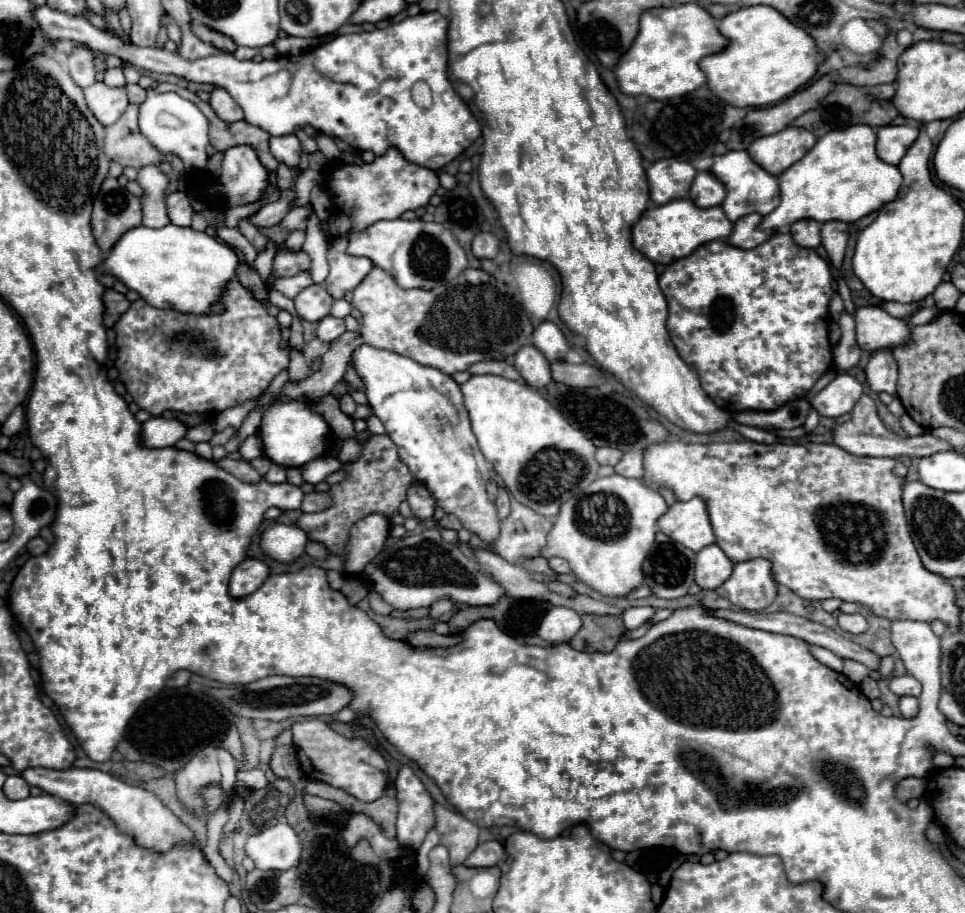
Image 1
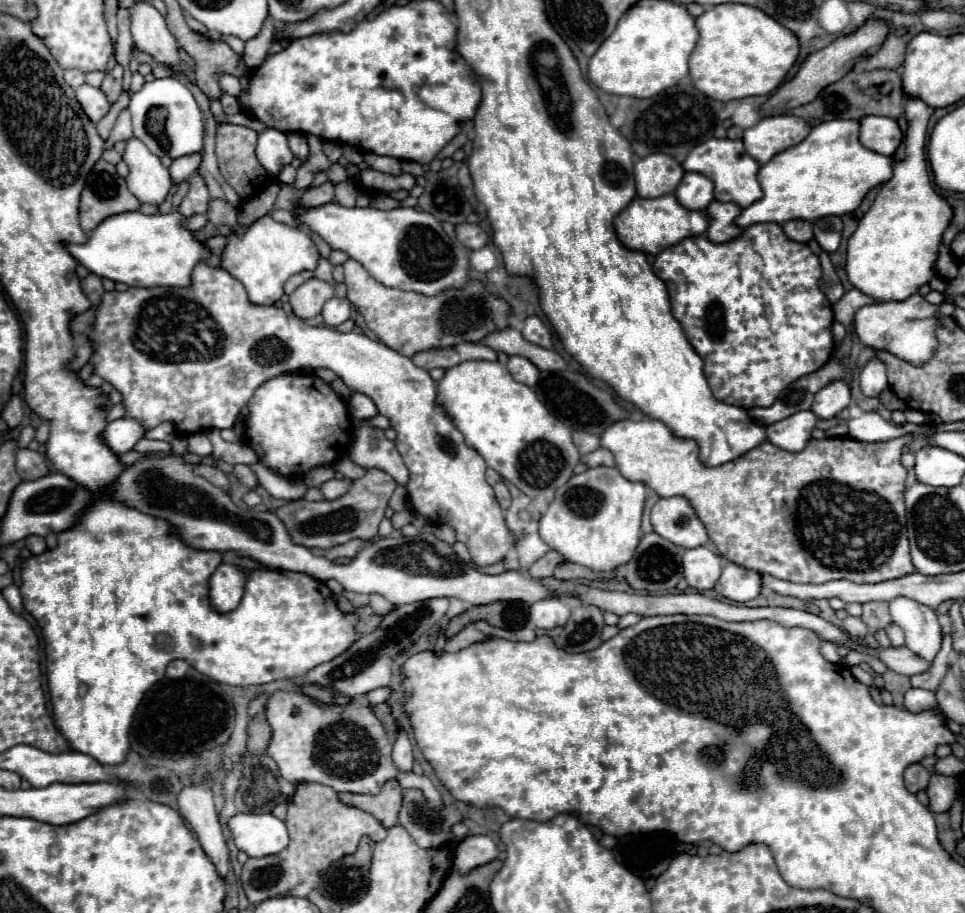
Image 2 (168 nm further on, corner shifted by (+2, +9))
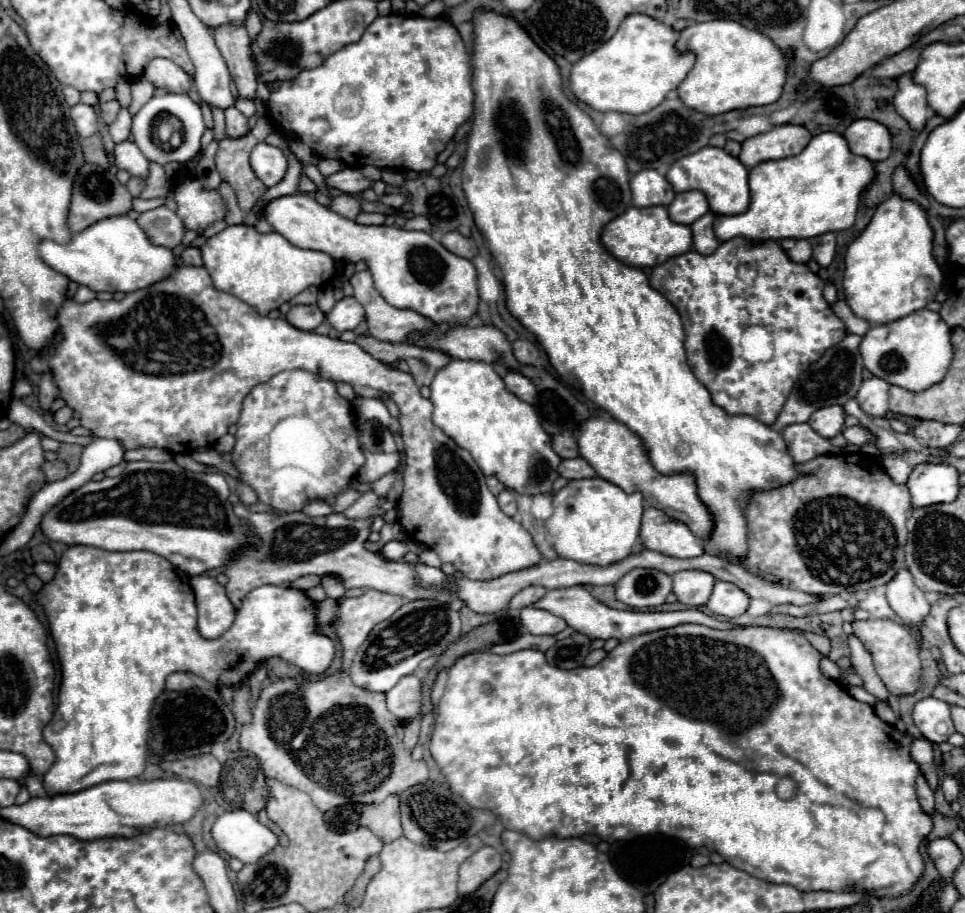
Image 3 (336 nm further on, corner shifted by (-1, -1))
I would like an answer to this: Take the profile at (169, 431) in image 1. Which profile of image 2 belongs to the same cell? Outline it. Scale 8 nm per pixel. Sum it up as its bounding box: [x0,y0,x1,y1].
[103,418,147,454]

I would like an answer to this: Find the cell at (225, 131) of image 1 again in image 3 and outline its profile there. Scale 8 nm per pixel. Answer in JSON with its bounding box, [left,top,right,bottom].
[216,118,272,210]

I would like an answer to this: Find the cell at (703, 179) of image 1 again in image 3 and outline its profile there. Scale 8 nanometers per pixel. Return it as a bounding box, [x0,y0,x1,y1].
[668,190,708,226]

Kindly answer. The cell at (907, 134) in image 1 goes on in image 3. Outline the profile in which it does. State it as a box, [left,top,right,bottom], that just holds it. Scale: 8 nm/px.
[842,120,890,162]

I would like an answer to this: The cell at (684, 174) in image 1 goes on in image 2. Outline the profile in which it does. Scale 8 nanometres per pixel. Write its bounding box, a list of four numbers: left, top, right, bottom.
[635,154,685,198]

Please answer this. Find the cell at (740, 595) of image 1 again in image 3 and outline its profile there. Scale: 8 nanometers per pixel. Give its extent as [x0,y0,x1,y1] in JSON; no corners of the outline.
[706,582,750,618]

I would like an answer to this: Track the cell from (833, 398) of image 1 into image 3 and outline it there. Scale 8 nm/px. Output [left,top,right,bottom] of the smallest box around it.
[808,406,846,438]

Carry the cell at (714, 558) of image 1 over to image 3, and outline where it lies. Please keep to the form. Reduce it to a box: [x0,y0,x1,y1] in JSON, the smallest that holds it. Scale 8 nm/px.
[672,570,716,606]

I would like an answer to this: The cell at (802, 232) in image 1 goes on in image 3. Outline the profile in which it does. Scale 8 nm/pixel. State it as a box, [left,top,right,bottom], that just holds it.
[780,240,812,264]

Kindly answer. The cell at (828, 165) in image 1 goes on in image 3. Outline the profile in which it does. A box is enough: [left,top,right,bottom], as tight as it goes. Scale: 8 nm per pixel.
[714,132,872,242]

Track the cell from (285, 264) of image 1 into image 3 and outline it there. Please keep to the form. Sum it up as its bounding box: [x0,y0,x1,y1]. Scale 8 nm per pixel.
[200,226,336,314]

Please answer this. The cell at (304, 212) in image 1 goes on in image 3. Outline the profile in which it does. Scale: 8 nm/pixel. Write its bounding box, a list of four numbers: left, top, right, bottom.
[330,194,362,220]

